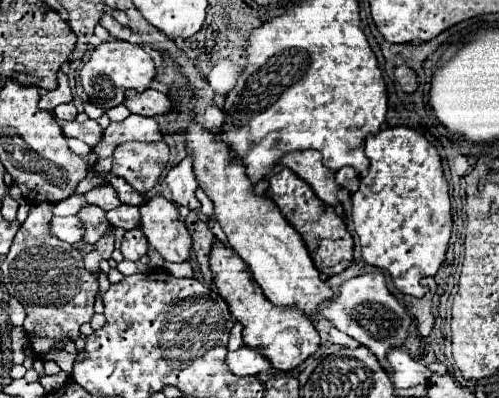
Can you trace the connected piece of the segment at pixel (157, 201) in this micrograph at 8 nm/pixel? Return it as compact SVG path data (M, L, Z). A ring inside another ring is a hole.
M154 196L148 204L140 206L142 214L142 232L148 238L148 244L160 252L168 262L186 262L190 260L192 236L180 222L178 208L168 202L164 196Z

